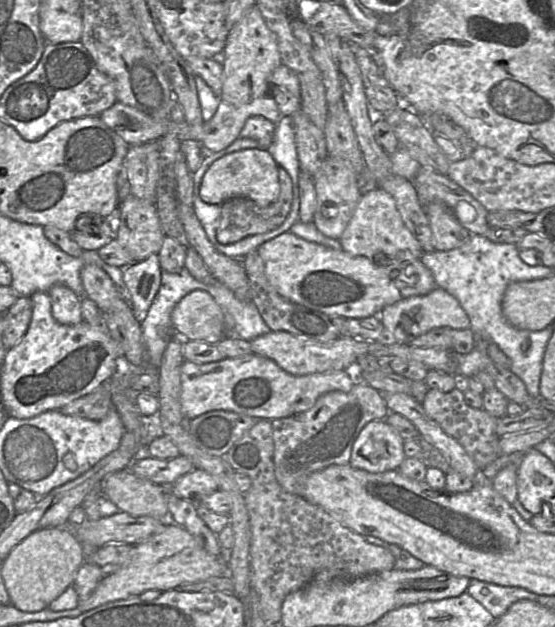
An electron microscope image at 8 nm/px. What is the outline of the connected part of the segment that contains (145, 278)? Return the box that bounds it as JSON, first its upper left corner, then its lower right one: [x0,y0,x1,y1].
[123,254,162,322]

